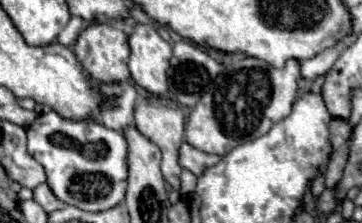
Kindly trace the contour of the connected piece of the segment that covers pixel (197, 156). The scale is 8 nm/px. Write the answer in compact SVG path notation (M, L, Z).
M182 142L180 146L180 156L178 156L178 162L182 168L190 170L192 174L200 174L204 168L208 166L214 166L216 162L220 160L220 156L212 156L212 154L206 154L194 146L190 146L188 142Z

